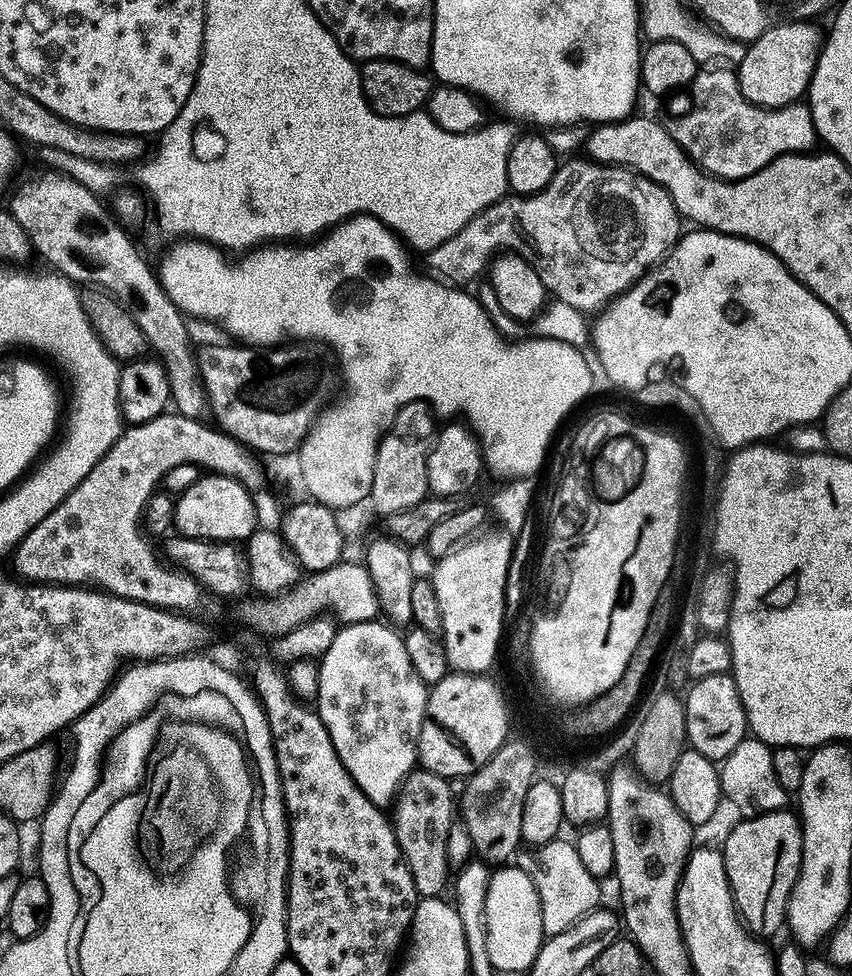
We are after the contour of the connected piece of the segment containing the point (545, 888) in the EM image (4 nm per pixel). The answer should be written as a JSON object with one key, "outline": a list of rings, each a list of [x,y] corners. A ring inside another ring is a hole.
{"outline":[[[557,838],[549,844],[539,845],[535,851],[525,851],[518,860],[519,867],[530,874],[540,895],[545,937],[562,934],[567,928],[573,928],[584,916],[589,916],[601,907],[601,881],[592,876],[590,870],[586,870],[575,843],[571,839],[564,839]]]}

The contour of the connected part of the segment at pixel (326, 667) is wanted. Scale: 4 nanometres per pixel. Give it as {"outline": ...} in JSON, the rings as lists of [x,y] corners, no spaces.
{"outline":[[[373,622],[371,624],[349,624],[341,627],[338,638],[334,638],[334,646],[332,646],[324,658],[319,661],[320,666],[320,698],[318,701],[318,711],[322,722],[326,726],[326,730],[330,730],[330,738],[334,742],[334,750],[338,750],[338,758],[342,758],[342,766],[346,766],[346,770],[350,774],[350,778],[354,778],[354,782],[362,790],[362,794],[366,794],[366,798],[370,798],[370,802],[374,802],[376,808],[385,810],[391,809],[396,803],[396,798],[400,794],[400,789],[404,783],[408,781],[408,775],[417,771],[418,753],[416,744],[420,740],[421,723],[428,719],[428,693],[429,685],[425,684],[418,672],[414,668],[414,664],[410,660],[405,644],[405,637],[396,633],[399,632],[395,627],[389,626],[387,623]]]}

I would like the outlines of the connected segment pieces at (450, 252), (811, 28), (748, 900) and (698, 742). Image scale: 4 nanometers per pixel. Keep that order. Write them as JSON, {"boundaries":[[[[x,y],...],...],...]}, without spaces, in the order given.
{"boundaries":[[[[583,158],[584,160],[572,160],[569,164],[565,163],[560,171],[556,173],[556,180],[550,182],[550,186],[546,186],[546,190],[540,193],[539,196],[517,196],[505,198],[498,204],[492,204],[485,208],[482,214],[478,214],[478,218],[474,218],[464,229],[461,230],[456,237],[450,238],[442,246],[438,246],[432,252],[427,253],[428,260],[427,271],[431,273],[435,279],[441,284],[449,286],[468,286],[464,284],[475,285],[480,279],[479,276],[491,269],[494,258],[501,254],[507,253],[509,250],[522,250],[523,255],[527,257],[531,263],[536,265],[540,275],[547,281],[548,291],[557,301],[566,303],[567,306],[572,306],[574,310],[578,310],[583,314],[600,314],[604,312],[609,305],[615,303],[616,300],[627,297],[627,292],[635,286],[639,280],[643,281],[648,273],[659,268],[669,256],[672,255],[676,245],[682,239],[682,231],[680,232],[680,224],[682,225],[682,217],[680,211],[676,209],[676,203],[673,202],[672,196],[661,184],[656,184],[646,174],[640,176],[636,172],[631,172],[633,169],[628,166],[613,166],[610,164],[598,164],[591,159]]],[[[812,22],[777,23],[757,41],[747,45],[738,65],[740,93],[759,108],[788,108],[801,103],[812,87],[825,37]]],[[[795,811],[765,812],[762,816],[741,819],[741,824],[728,836],[722,845],[726,874],[734,894],[736,910],[744,927],[757,938],[776,936],[785,927],[788,919],[788,903],[794,886],[800,877],[800,867],[804,861],[804,829],[802,821]]],[[[721,674],[695,681],[691,687],[692,693],[686,696],[688,743],[706,758],[722,762],[727,756],[734,754],[734,750],[738,750],[738,746],[750,732],[748,715],[738,694],[736,681],[731,675]]]]}

